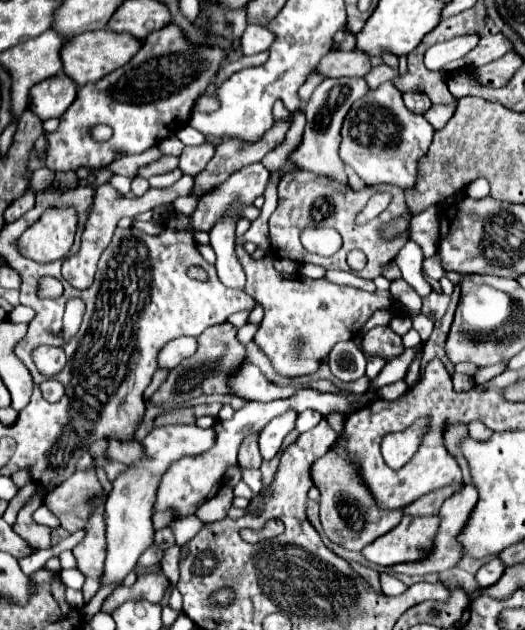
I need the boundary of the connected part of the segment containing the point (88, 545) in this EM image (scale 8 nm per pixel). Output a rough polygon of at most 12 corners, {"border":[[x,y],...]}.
{"border":[[105,498],[73,548],[77,568],[87,576],[85,602],[99,590],[105,562]]}

